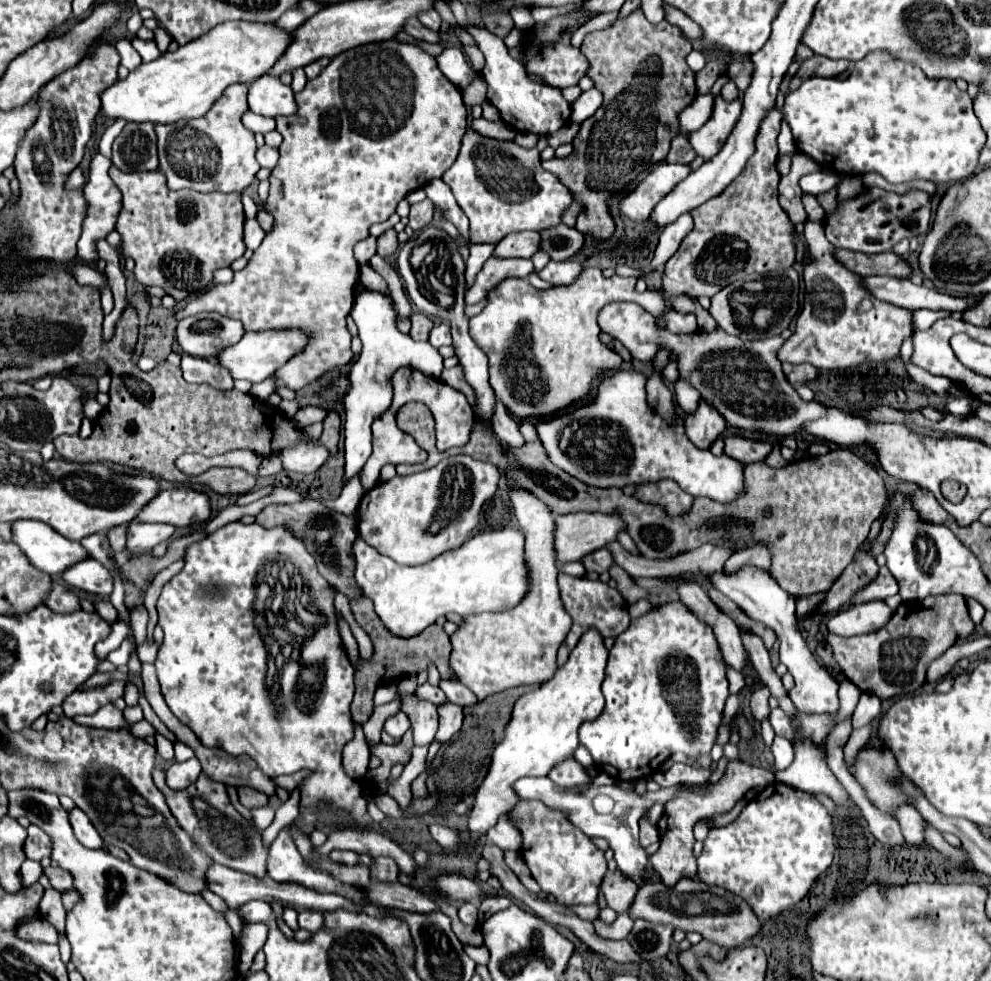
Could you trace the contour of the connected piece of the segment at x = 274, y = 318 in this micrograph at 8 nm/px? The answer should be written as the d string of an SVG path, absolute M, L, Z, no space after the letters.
M394 38L358 46L358 48L352 48L352 50L346 50L346 52L334 56L332 62L318 74L318 78L308 80L306 88L302 92L298 92L294 98L298 104L298 112L294 116L278 116L276 118L276 130L282 134L280 160L278 160L278 166L270 174L270 192L268 192L268 200L264 204L264 210L274 216L272 230L266 234L262 246L258 250L254 250L254 256L250 258L246 268L240 272L234 272L232 282L216 284L214 288L206 290L196 300L188 302L176 316L180 320L184 316L192 316L198 312L218 312L228 318L240 318L244 324L244 330L252 330L252 332L274 330L274 328L310 328L310 332L314 332L314 340L310 340L310 344L306 344L306 352L298 352L298 356L292 356L282 368L278 368L278 372L274 374L274 390L278 390L278 388L300 390L302 386L318 380L322 374L326 374L334 368L340 368L352 360L352 350L350 350L352 336L346 330L346 316L352 310L356 286L360 282L360 264L354 258L354 246L368 236L368 228L372 224L384 222L388 216L392 216L396 212L398 202L408 192L426 186L432 178L440 178L454 164L458 150L460 150L460 140L468 128L466 104L462 98L462 90L458 86L454 86L450 80L446 80L446 76L442 74L442 70L438 68L436 60L430 54L426 54L424 50L420 50L414 44L406 44L406 42L400 42Z

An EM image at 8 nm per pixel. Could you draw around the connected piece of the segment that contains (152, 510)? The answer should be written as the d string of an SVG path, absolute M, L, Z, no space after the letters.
M188 486L160 490L142 512L134 518L136 522L160 522L176 528L186 528L210 518L210 500L204 492Z

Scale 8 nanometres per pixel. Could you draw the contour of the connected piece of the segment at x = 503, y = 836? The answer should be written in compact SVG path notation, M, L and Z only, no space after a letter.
M502 816L498 820L498 824L486 834L486 840L496 844L502 850L516 850L518 852L522 848L522 834L518 828L512 828L506 822L506 816Z

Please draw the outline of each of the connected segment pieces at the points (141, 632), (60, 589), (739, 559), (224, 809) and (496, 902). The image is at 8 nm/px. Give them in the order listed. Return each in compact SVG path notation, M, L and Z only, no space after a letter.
M144 605L130 610L130 622L133 629L136 645L139 646L147 638L149 615Z
M54 584L48 600L44 602L50 610L54 612L62 612L62 614L70 614L70 612L78 612L80 608L80 598L78 594L66 586L66 584Z
M758 544L758 548L738 550L738 552L734 552L726 560L724 570L726 572L734 572L734 570L738 570L744 564L752 564L752 566L758 566L758 568L768 570L770 568L770 548L766 548L766 544Z
M158 766L154 768L152 778L156 788L164 794L172 816L178 820L178 826L184 832L188 832L190 840L194 840L194 844L198 844L202 852L206 852L214 862L228 866L232 870L246 872L252 876L268 876L266 864L270 846L264 844L262 834L256 830L256 826L236 812L222 782L214 782L208 776L200 774L200 778L192 786L184 790L172 790L166 786L164 770Z
M494 896L494 898L482 900L482 904L480 904L480 922L482 922L484 918L488 918L490 914L502 910L502 908L508 908L510 904L512 904L512 900L506 898L506 896Z

